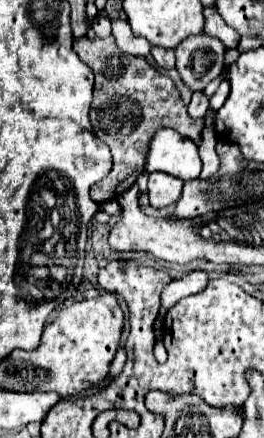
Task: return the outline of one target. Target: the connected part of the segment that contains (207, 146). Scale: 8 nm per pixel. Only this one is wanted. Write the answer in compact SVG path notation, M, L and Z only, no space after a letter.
M203 129L201 135L201 143L199 143L199 155L203 161L203 171L199 177L211 177L217 169L219 169L219 157L215 153L215 145L217 145L217 137L213 129Z

